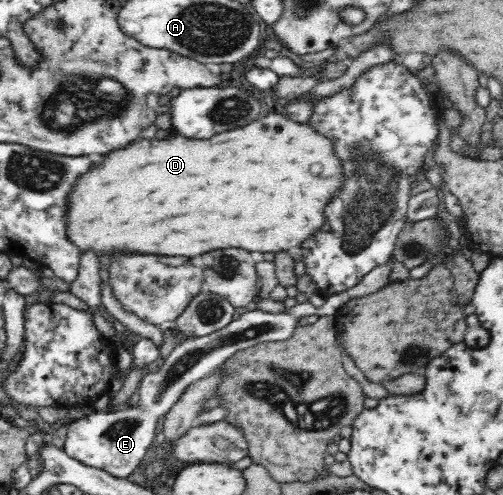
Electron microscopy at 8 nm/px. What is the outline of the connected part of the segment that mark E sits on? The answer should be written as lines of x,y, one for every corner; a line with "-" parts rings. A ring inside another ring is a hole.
391,258
387,264
373,268
364,279
354,287
330,296
321,308
315,308
308,302
297,303
295,306
279,314
271,314
259,309
246,311
239,319
232,320
226,327
220,328
211,334
197,337
187,337
187,340
175,346
158,372
147,374
138,390
137,406
127,410
94,411
81,420
73,421
67,429
67,437
63,450
69,457
73,457
87,466
106,470
107,473
118,478
125,478
141,465
156,445
155,436
159,432
161,420
177,404
179,397
191,386
193,382
219,369
225,361
232,358
237,352
251,348
265,342
283,342
289,340
294,328
298,327
301,318
311,314
329,316
337,314
346,302
371,293
391,284
389,275
395,260

